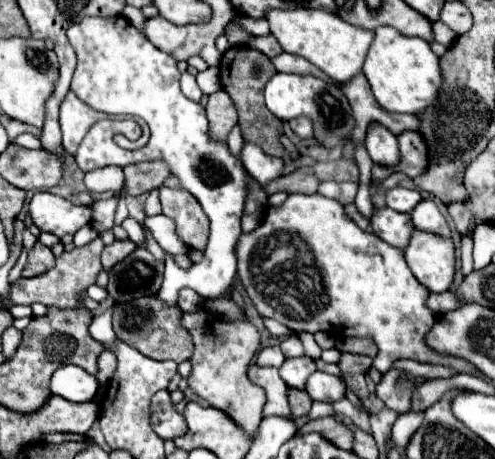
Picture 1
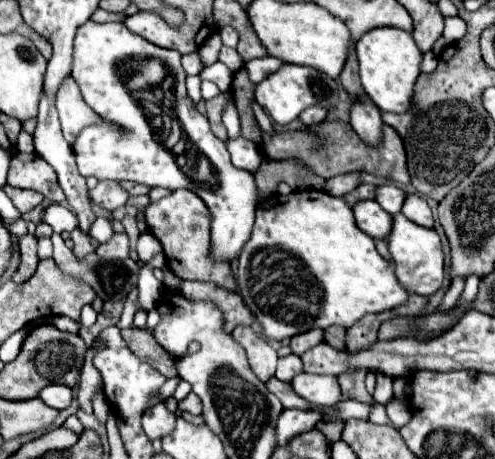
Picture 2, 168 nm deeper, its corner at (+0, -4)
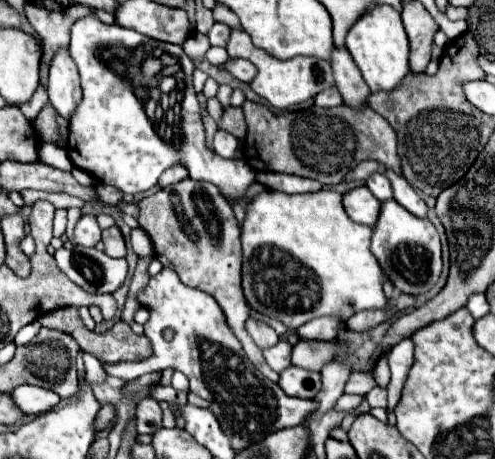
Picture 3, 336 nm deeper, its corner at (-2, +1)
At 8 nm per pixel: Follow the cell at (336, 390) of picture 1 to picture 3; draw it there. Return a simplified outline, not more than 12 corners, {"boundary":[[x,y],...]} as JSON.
{"boundary":[[290,365],[278,385],[286,395],[312,399],[320,373]]}

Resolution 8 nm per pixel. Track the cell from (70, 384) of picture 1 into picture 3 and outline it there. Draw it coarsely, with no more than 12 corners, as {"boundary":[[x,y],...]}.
{"boundary":[[20,385],[12,393],[14,403],[36,415],[60,403],[54,391]]}

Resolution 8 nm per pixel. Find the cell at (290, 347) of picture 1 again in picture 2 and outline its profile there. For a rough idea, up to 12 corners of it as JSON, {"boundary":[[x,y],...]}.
{"boundary":[[320,328],[292,336],[290,346],[296,356],[324,342]]}

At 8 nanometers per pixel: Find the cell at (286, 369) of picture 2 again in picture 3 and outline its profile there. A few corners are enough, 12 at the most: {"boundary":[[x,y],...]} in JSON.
{"boundary":[[280,341],[264,351],[268,365],[282,373],[290,367],[292,347]]}

